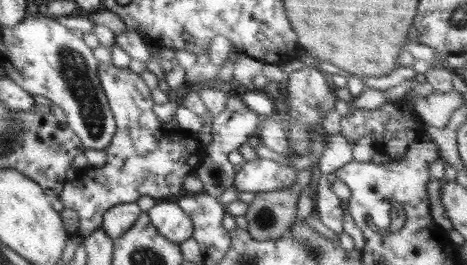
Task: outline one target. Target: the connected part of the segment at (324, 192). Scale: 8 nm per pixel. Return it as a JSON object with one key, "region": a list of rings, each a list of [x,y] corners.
{"region":[[[321,176],[318,180],[318,187],[315,194],[317,201],[317,210],[319,220],[325,228],[332,230],[334,234],[340,235],[342,232],[342,223],[344,210],[340,205],[340,199],[332,192],[331,184],[326,176]]]}

